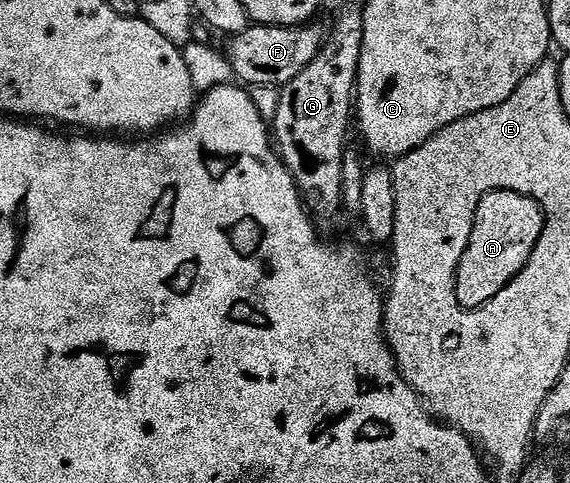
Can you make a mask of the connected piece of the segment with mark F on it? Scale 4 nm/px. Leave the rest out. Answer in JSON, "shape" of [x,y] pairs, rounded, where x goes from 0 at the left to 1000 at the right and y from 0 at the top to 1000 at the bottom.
{"shape":[[[546,43],[528,56],[440,52],[433,64],[402,83],[405,143],[418,164],[426,164],[419,164],[426,174],[440,182],[477,178],[493,184],[505,168],[512,168],[512,159],[519,159],[519,151],[540,143],[540,135],[554,126],[561,101],[572,95],[574,70],[574,58],[563,56],[558,43]]]}

